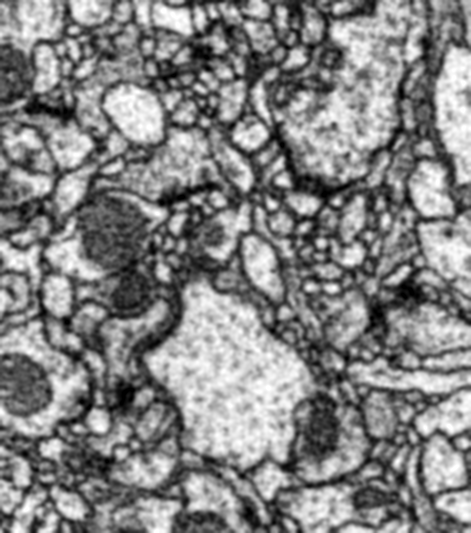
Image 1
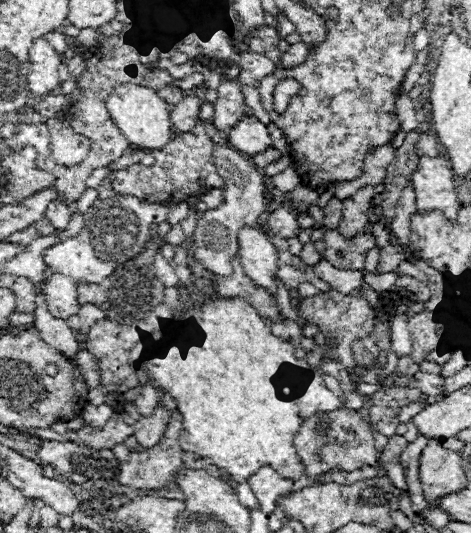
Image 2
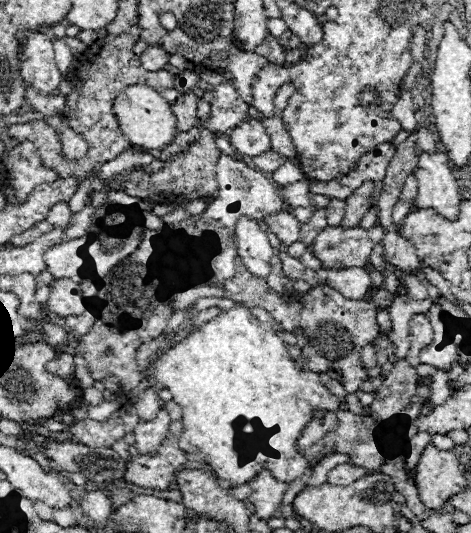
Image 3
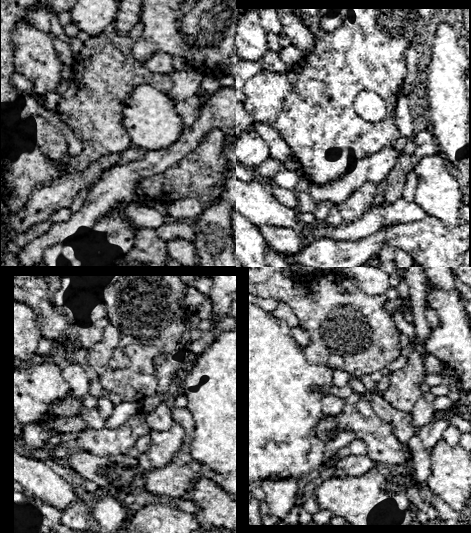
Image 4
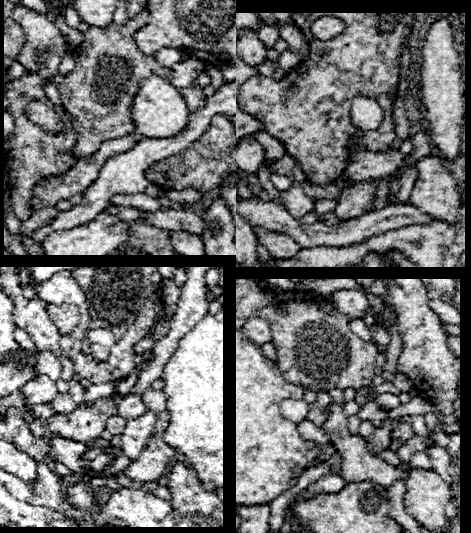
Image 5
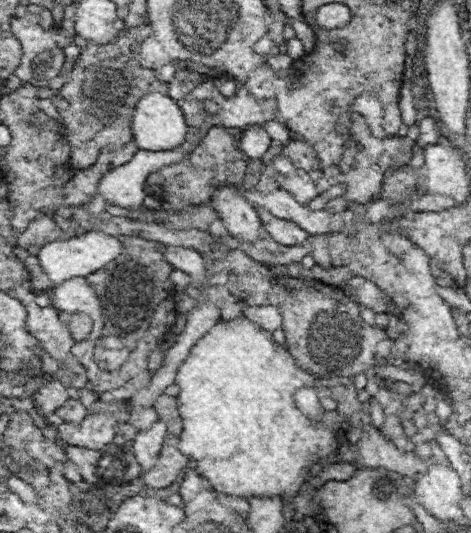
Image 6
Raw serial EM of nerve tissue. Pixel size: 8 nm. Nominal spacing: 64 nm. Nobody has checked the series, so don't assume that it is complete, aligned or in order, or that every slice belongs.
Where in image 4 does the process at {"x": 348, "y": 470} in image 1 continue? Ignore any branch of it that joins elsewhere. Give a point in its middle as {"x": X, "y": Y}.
{"x": 382, "y": 447}

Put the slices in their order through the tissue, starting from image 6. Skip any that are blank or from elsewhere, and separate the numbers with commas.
6, 5, 4, 3, 2, 1

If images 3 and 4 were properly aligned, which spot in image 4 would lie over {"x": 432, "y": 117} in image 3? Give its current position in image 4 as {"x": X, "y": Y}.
{"x": 430, "y": 125}

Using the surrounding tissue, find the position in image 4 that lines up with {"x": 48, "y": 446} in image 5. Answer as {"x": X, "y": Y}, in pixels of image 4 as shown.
{"x": 75, "y": 462}

